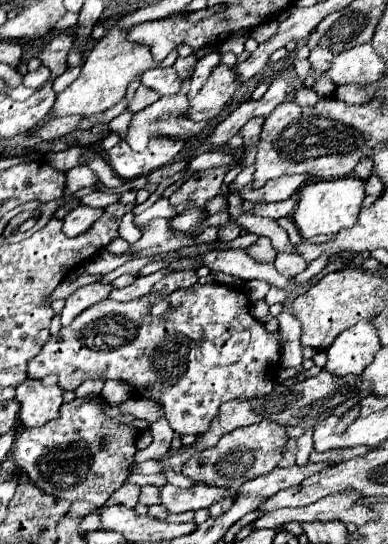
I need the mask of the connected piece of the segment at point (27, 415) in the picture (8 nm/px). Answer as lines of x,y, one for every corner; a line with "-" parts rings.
24,380
16,386
16,400
20,402
20,420
24,426
40,426
58,416
64,390
58,384
44,386
42,380

